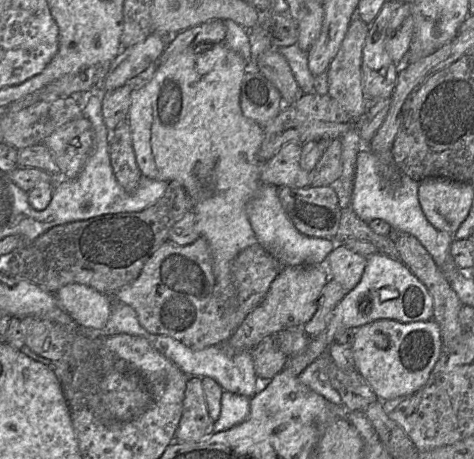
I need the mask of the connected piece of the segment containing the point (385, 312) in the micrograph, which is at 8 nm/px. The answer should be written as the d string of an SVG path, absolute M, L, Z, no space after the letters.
M382 253L366 258L367 264L359 283L337 304L325 330L312 337L310 343L300 353L288 357L285 368L295 376L320 356L327 355L329 346L335 342L336 334L342 329L355 329L380 319L410 323L433 318L431 294L399 258L392 258Z

